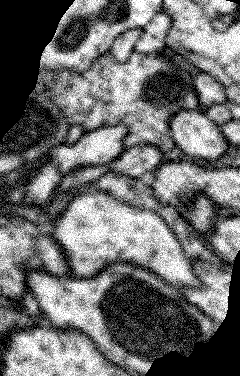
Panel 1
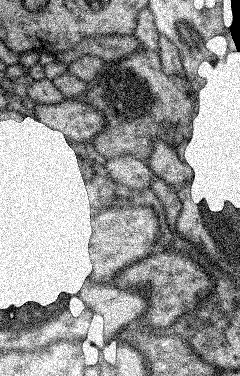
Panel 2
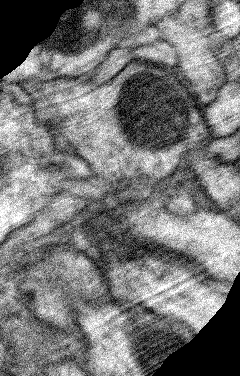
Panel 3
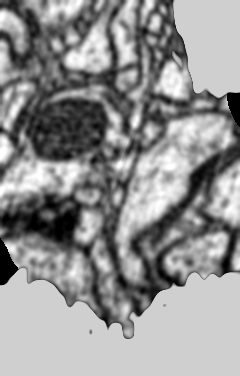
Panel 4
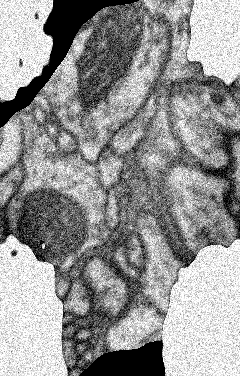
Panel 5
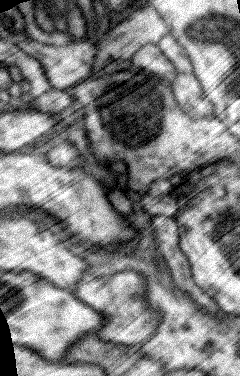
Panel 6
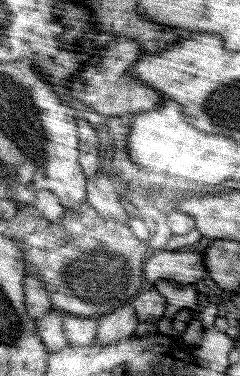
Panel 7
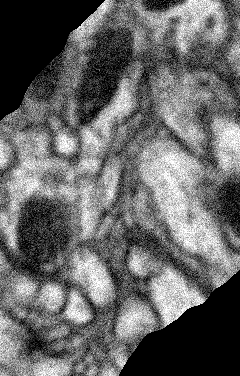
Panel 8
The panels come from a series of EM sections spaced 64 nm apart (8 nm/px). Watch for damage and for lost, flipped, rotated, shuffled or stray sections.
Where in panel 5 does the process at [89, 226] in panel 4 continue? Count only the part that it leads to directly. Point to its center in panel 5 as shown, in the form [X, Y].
[108, 166]

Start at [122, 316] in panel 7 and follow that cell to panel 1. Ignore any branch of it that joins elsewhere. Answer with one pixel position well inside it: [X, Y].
[209, 89]

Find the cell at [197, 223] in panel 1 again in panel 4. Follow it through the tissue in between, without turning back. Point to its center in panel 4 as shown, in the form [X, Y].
[151, 130]

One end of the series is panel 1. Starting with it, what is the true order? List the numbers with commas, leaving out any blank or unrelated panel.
1, 2, 8, 7, 5, 3, 6, 4

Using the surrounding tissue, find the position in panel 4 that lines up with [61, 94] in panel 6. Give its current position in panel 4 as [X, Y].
[120, 75]

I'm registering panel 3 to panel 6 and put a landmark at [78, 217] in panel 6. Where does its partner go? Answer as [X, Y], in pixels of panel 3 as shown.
[139, 234]

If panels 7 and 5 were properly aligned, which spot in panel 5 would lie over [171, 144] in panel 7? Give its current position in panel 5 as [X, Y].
[188, 195]

